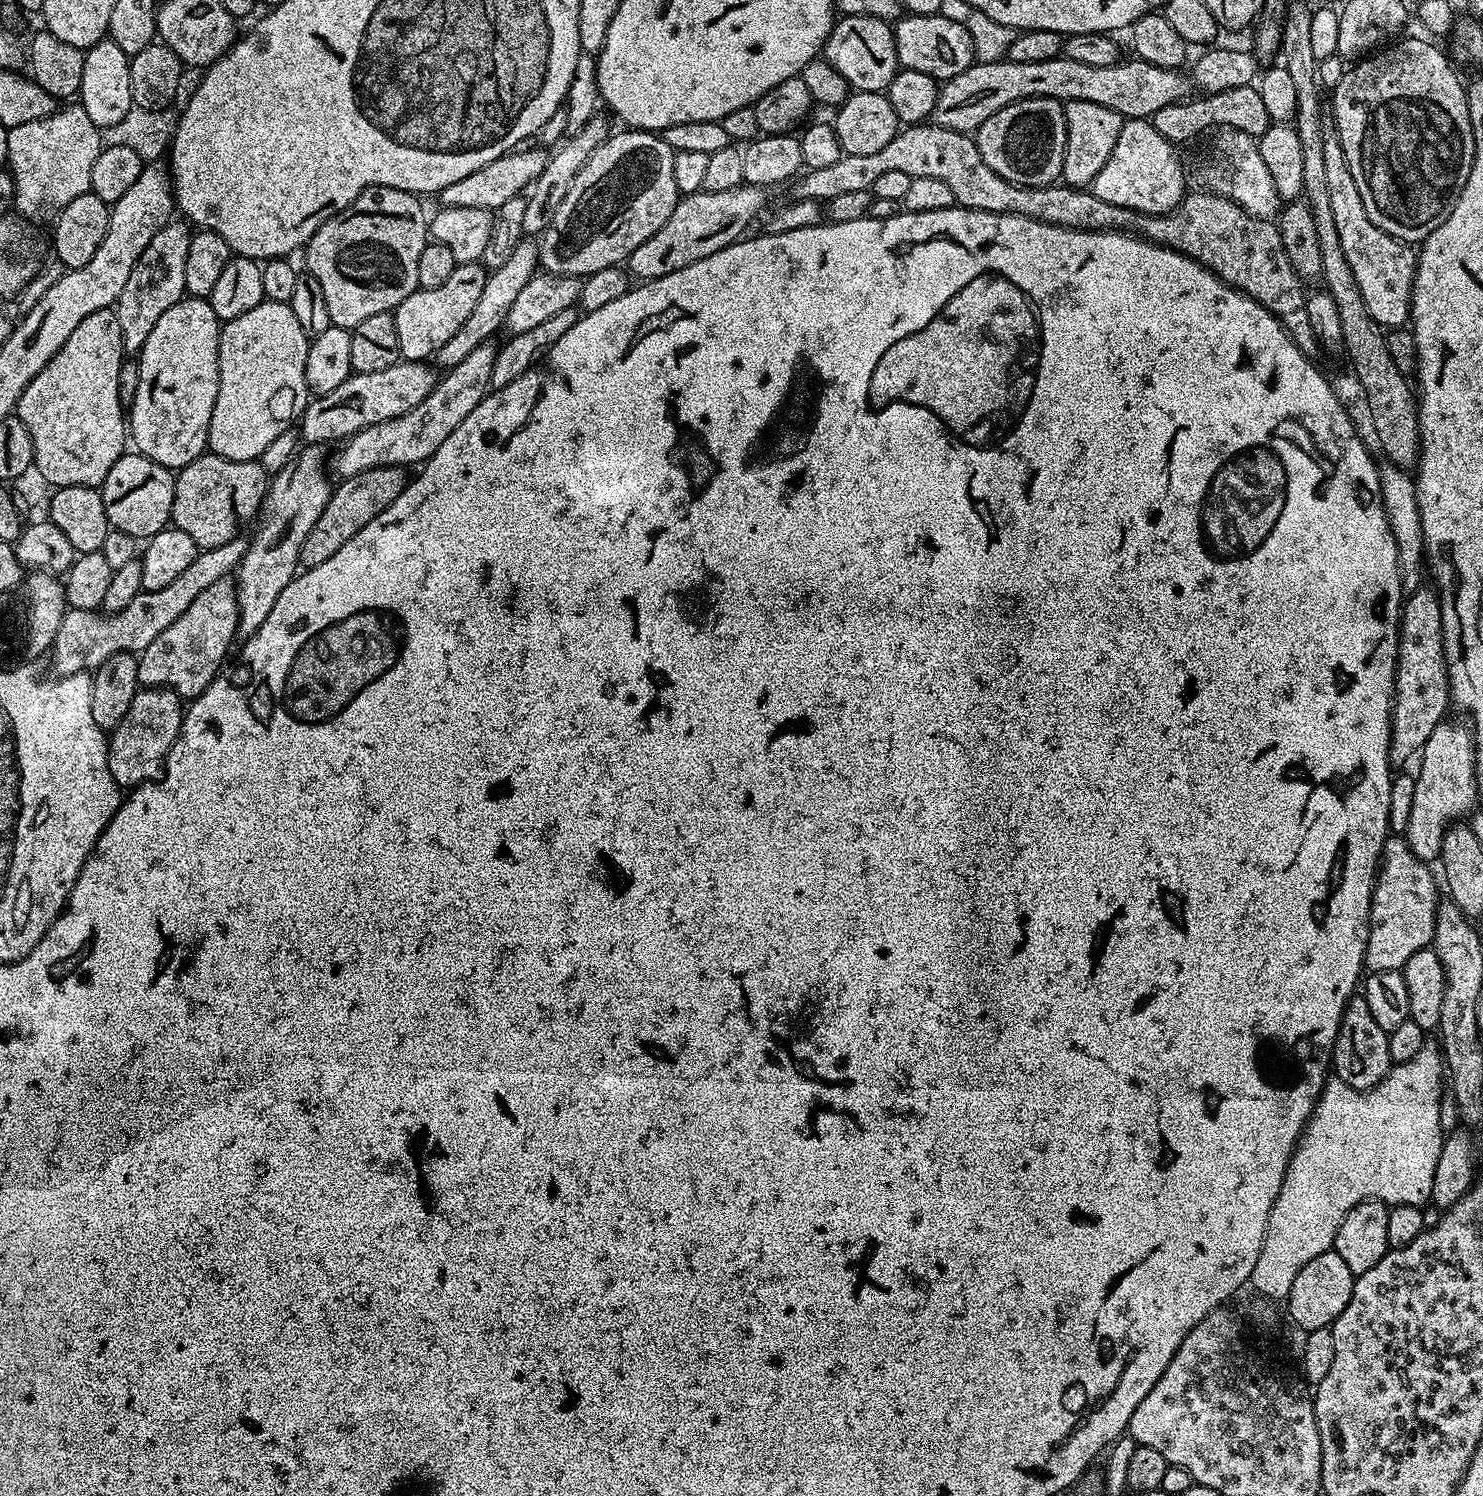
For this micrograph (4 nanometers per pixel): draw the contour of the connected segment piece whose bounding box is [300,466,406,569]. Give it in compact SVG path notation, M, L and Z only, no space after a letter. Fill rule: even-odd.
M400 466L375 468L341 479L340 484L337 483L332 489L332 497L330 502L326 502L326 510L322 510L322 518L318 518L318 522L314 522L314 530L310 530L306 542L302 542L301 565L305 569L322 566L322 562L326 562L326 558L338 554L338 550L342 550L342 546L346 546L346 542L350 538L354 538L354 534L358 534L358 530L362 530L362 526L366 526L371 520L378 518L378 514L382 514L382 510L386 510L386 506L390 506L390 502L394 502L394 498L398 498L398 494L402 494L406 483L404 472L405 469Z

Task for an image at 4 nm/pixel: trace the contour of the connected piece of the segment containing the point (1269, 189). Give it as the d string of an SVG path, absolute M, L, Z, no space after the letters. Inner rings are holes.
M1220 130L1215 134L1217 136L1213 138L1204 161L1196 168L1195 187L1232 200L1251 216L1263 220L1279 217L1282 212L1282 201L1266 162L1262 162L1257 137L1231 130Z

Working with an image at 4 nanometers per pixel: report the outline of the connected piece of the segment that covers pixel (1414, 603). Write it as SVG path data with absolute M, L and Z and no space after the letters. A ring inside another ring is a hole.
M1417 587L1416 593L1405 599L1400 613L1400 649L1396 659L1396 689L1392 695L1392 741L1388 758L1393 765L1400 766L1403 760L1417 755L1425 746L1426 738L1434 734L1434 730L1443 724L1449 715L1452 691L1448 681L1448 663L1444 653L1444 627L1442 626L1442 610L1437 589Z

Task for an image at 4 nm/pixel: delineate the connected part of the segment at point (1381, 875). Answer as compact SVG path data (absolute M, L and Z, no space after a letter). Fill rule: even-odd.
M1396 834L1389 835L1388 840L1384 844L1384 854L1380 857L1380 867L1376 873L1376 885L1372 891L1372 909L1370 910L1370 918L1372 925L1368 928L1368 945L1366 946L1366 954L1364 955L1364 962L1368 972L1381 972L1382 970L1400 970L1403 969L1404 964L1410 958L1410 954L1414 954L1418 950L1429 947L1432 944L1432 935L1436 929L1436 910L1438 907L1438 899L1436 900L1436 884L1438 888L1438 880L1432 877L1432 872L1427 863L1419 860L1414 854L1414 850L1410 850L1407 839L1403 835L1396 836Z

